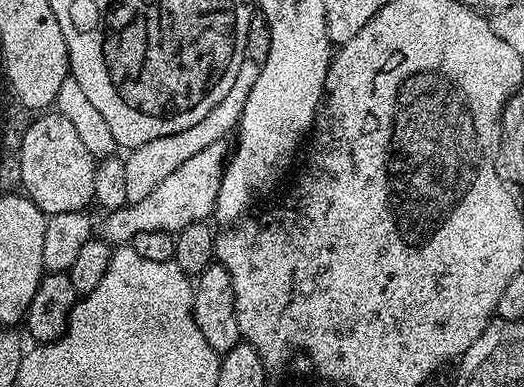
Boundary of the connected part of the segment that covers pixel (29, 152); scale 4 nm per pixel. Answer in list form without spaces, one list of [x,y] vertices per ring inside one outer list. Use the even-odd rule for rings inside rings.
[[[44,111],[40,117],[29,124],[21,141],[21,175],[20,185],[23,192],[33,203],[35,203],[45,215],[60,212],[78,212],[87,210],[87,205],[94,201],[94,179],[97,158],[86,151],[86,146],[82,144],[82,138],[78,136],[78,131],[71,125],[70,119],[66,119],[62,114],[55,111]]]

